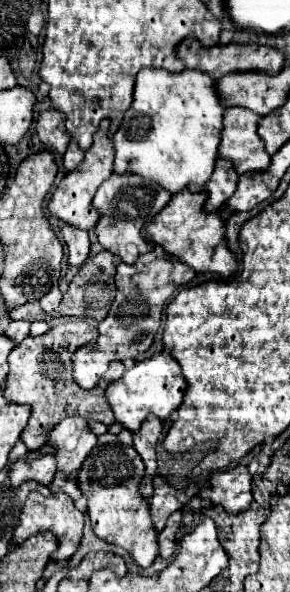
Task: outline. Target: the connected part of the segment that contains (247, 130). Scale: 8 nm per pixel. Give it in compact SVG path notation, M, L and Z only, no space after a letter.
M227 108L225 120L223 120L223 138L219 146L219 154L223 158L229 158L237 170L237 174L245 172L261 172L271 164L271 156L263 148L263 140L255 132L261 116L255 116L255 112L247 112L247 108Z

